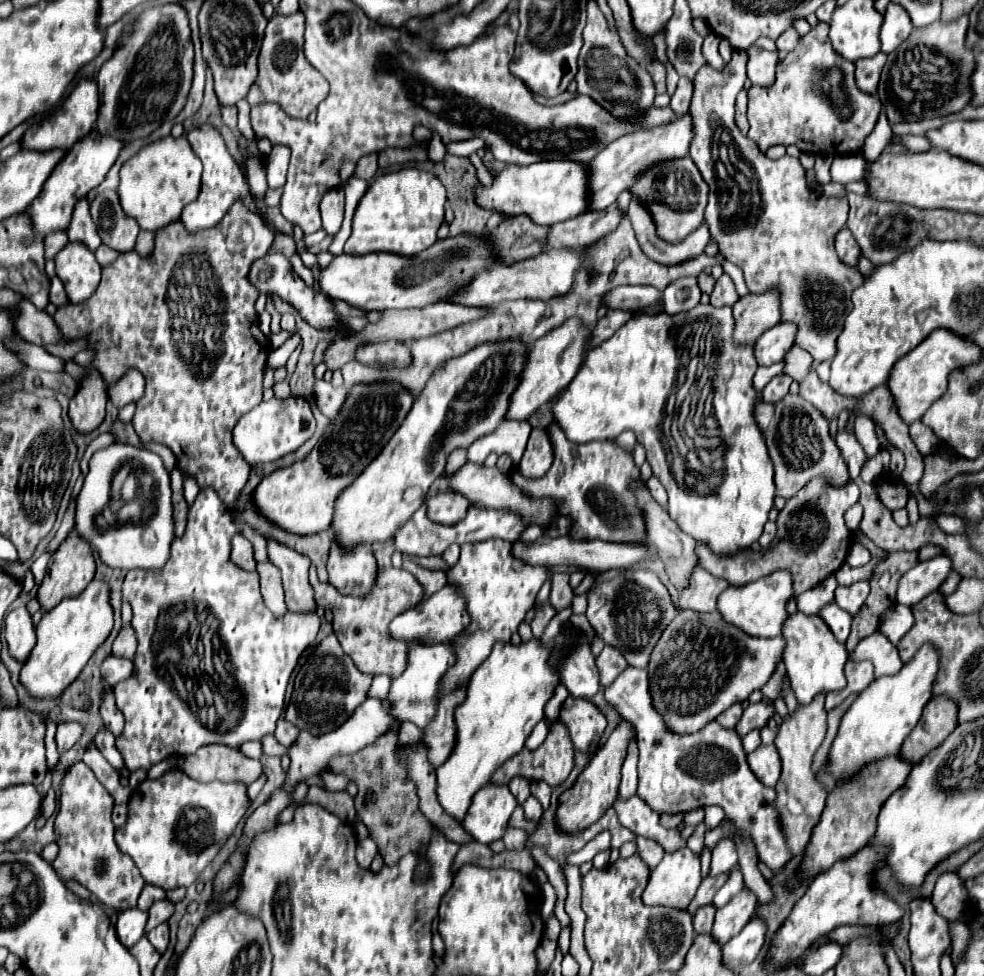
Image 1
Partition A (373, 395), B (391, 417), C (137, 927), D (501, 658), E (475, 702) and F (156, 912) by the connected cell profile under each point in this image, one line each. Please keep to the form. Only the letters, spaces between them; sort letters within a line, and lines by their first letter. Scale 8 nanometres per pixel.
A B
C
D E
F

